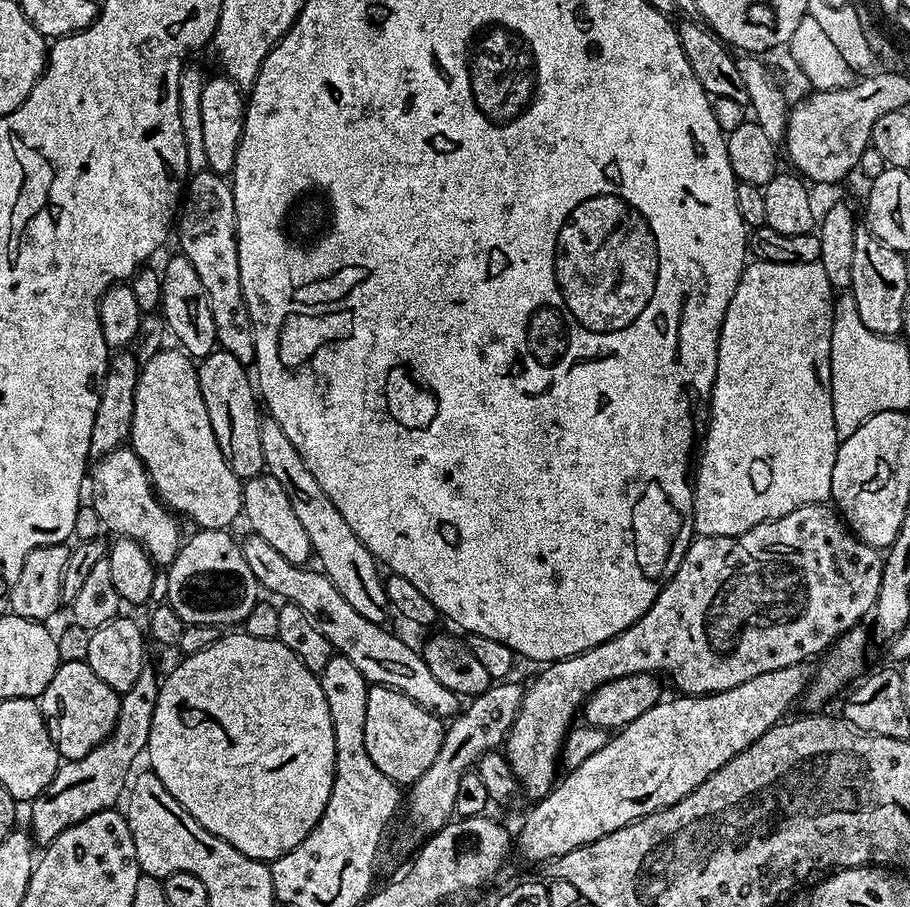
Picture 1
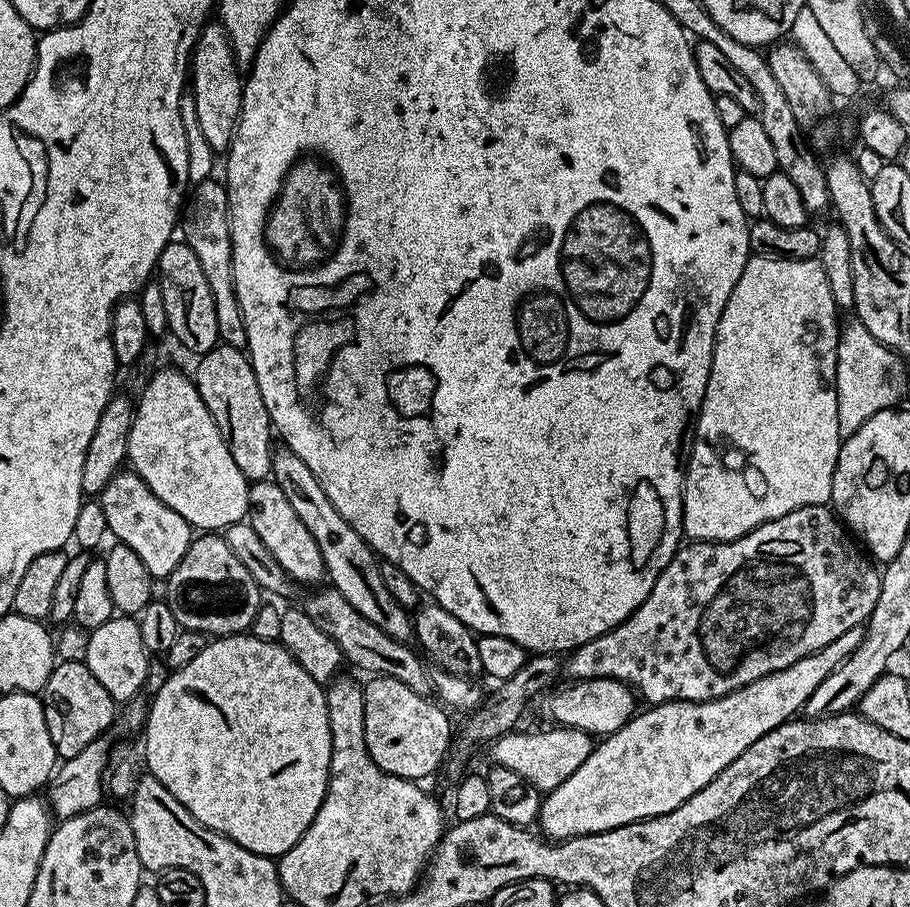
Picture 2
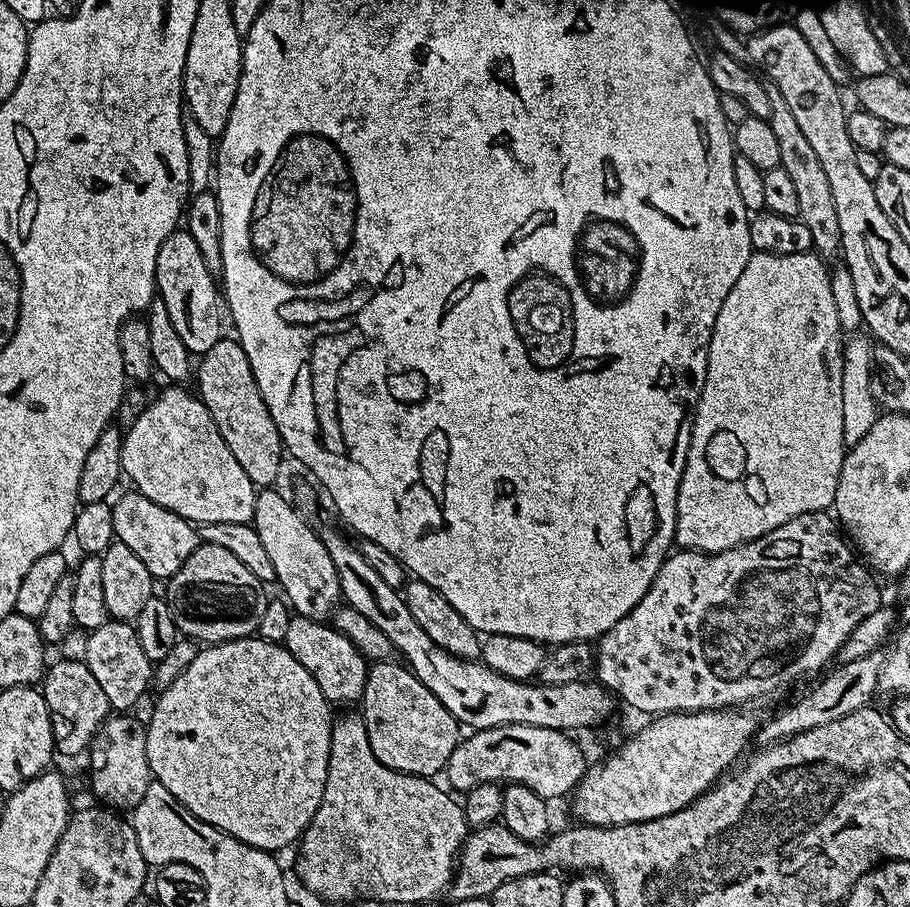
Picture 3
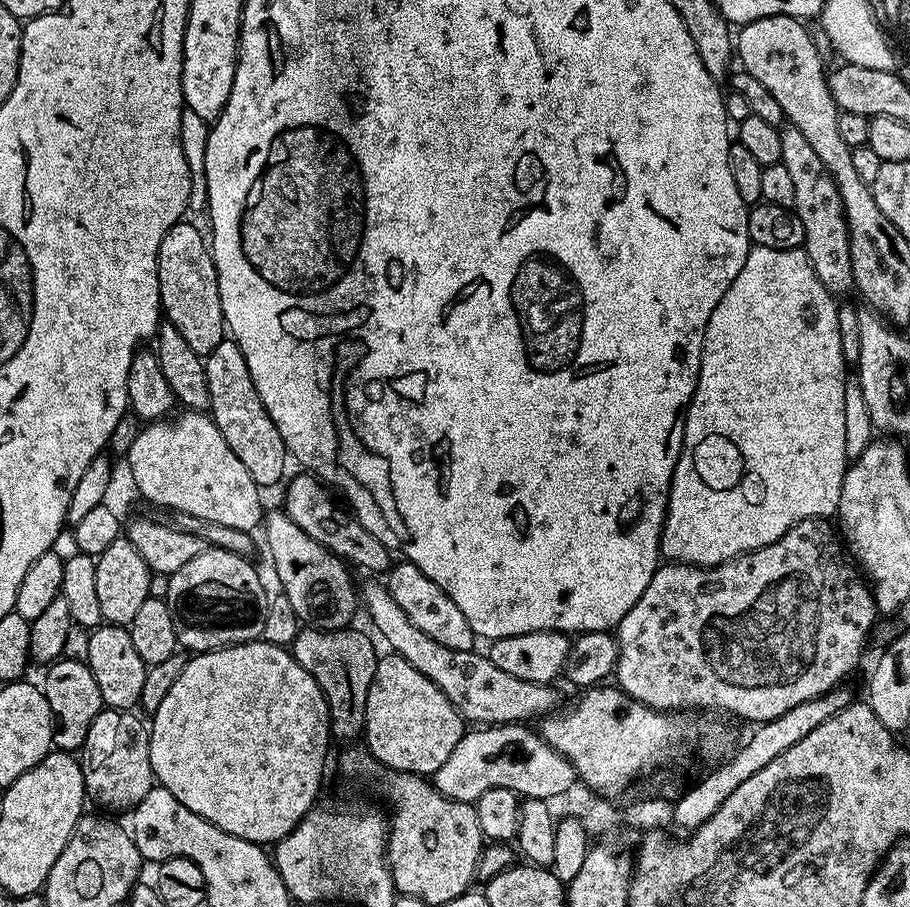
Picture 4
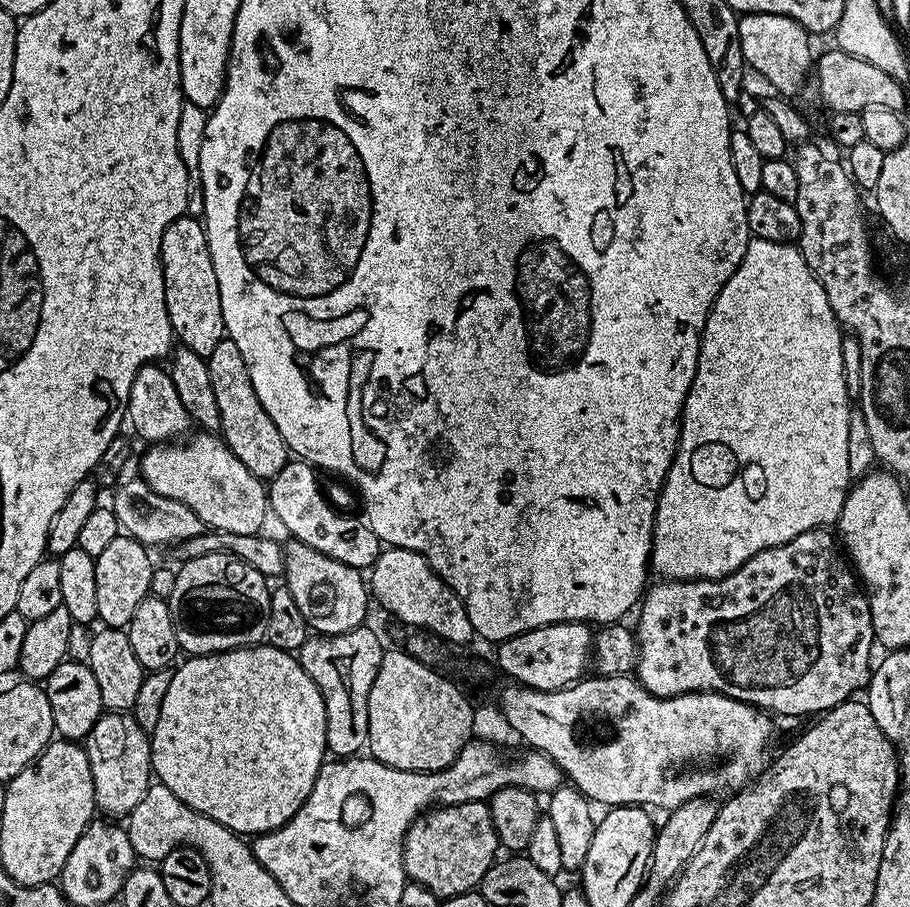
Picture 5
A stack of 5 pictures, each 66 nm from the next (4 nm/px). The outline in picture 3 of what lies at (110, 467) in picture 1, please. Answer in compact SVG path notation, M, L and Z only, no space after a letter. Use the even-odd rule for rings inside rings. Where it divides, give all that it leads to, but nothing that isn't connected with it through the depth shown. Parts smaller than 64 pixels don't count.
M128 490L125 496L119 496L115 497L112 504L116 540L130 546L130 550L134 550L134 554L146 562L146 570L150 570L157 581L171 580L174 574L178 574L186 558L190 558L190 554L194 554L198 547L197 529L178 514L158 506L158 502L150 502L150 498L141 492Z

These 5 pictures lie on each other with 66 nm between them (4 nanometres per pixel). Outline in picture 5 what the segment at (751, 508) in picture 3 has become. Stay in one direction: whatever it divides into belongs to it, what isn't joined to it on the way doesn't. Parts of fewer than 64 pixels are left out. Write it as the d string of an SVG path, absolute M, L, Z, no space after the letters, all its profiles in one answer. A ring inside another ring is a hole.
M749 239L748 249L734 274L722 286L710 314L706 318L704 332L700 335L700 353L696 363L694 382L684 403L684 415L680 422L680 444L664 487L656 497L656 521L652 527L652 559L650 568L657 577L666 580L720 580L738 570L750 558L762 550L782 546L798 534L806 534L815 528L827 529L835 525L846 502L850 489L850 461L846 454L846 442L850 439L850 414L854 410L847 398L846 380L842 364L842 325L826 298L826 290L818 278L806 266L806 258L796 244L766 242Z

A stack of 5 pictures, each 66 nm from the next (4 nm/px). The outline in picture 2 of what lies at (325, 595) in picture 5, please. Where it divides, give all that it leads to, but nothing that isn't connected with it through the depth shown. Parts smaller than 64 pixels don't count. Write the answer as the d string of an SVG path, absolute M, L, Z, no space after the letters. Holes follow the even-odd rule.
M257 480L249 487L247 519L254 526L258 538L262 538L266 550L274 554L278 566L282 566L282 570L286 570L286 574L297 585L316 586L325 579L326 573L318 542L314 542L310 530L302 526L302 518L298 518L297 512L290 507L286 494L282 494L282 486L278 486L275 480Z

